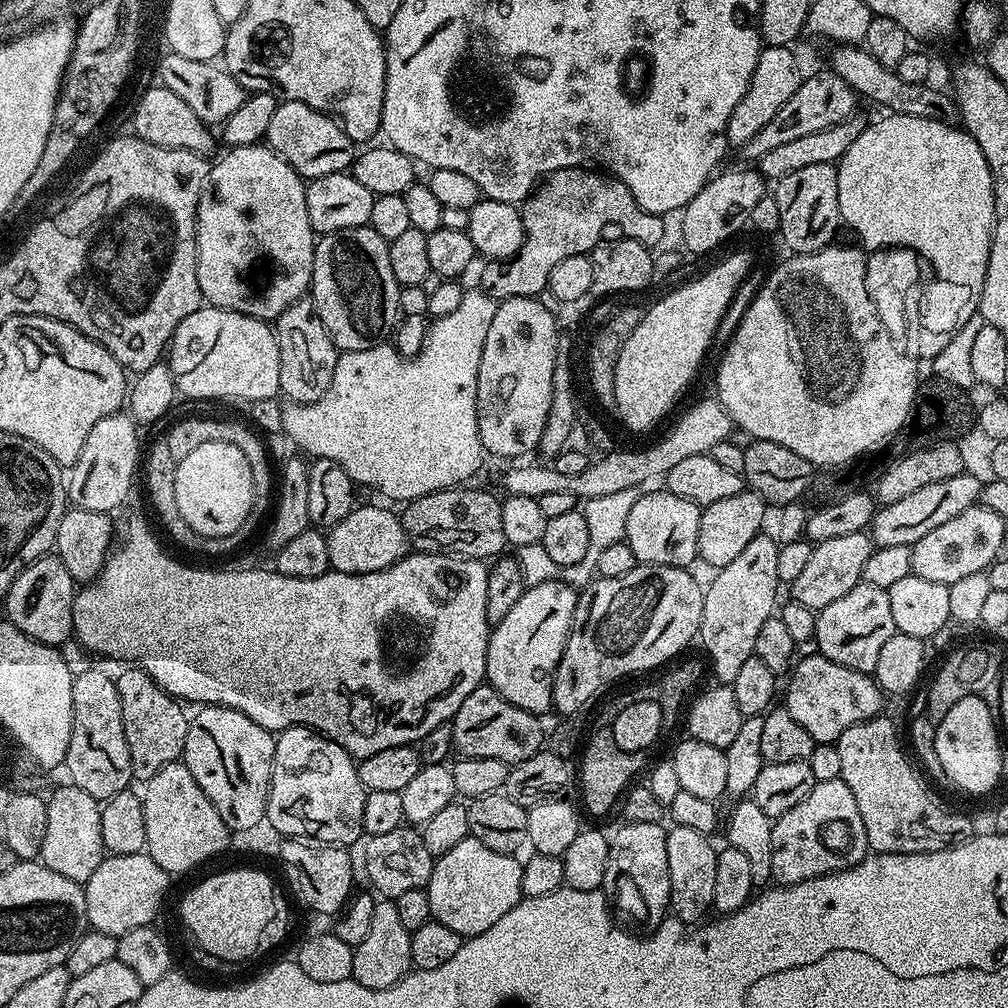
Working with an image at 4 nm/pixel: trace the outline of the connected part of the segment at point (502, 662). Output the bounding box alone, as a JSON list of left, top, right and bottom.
[486,578,577,717]

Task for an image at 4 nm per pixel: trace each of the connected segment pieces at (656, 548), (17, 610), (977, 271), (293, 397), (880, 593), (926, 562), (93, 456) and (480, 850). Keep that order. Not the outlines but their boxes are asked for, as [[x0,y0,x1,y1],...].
[[624,490,701,569],[7,554,78,646],[836,114,996,338],[274,298,338,404],[814,583,897,674],[911,502,1006,585],[66,411,142,513],[426,838,522,938]]

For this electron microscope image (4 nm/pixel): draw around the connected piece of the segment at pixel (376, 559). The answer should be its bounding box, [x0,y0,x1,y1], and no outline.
[327,504,409,574]

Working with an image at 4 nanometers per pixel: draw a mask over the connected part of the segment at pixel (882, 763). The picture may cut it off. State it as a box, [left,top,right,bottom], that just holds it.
[835,714,972,854]

